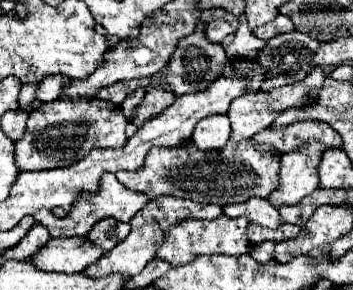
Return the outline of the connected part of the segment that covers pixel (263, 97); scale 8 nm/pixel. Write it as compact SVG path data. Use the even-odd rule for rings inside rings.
M315 68L303 82L293 84L293 86L283 86L277 90L269 90L269 92L255 92L255 94L243 94L239 98L235 98L229 106L227 118L231 122L231 142L241 142L247 138L253 138L257 132L269 128L273 124L273 120L287 108L295 108L295 106L311 106L317 100L317 94L321 90L325 82L325 72L321 68Z

